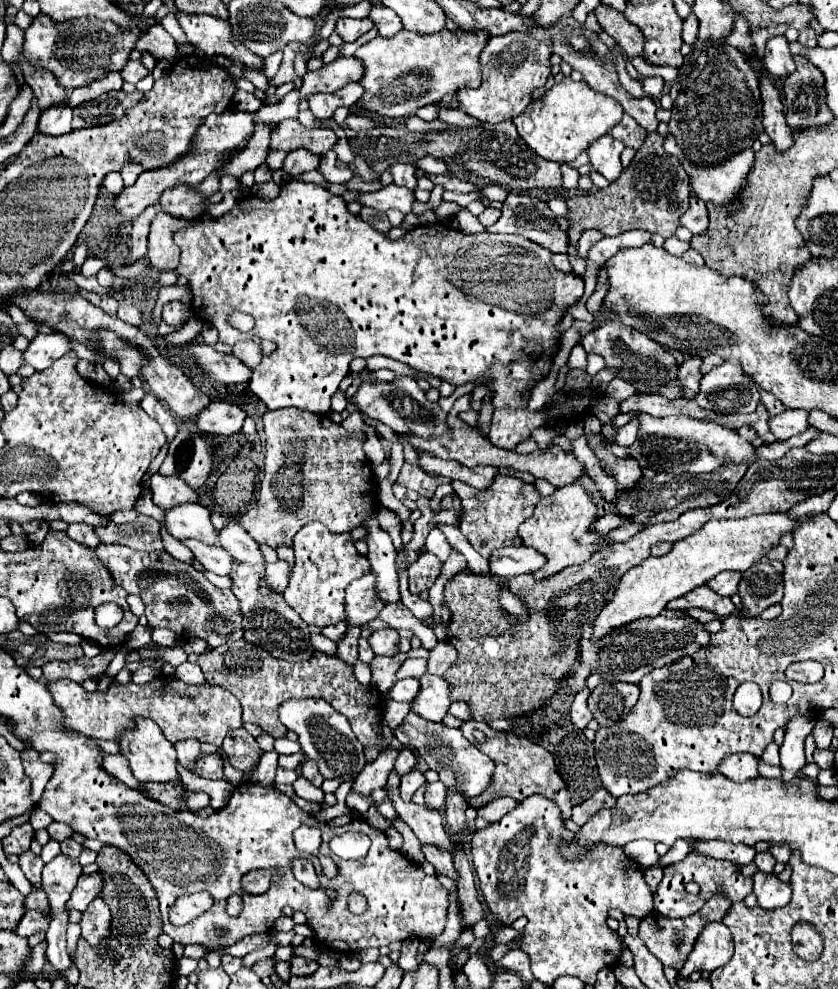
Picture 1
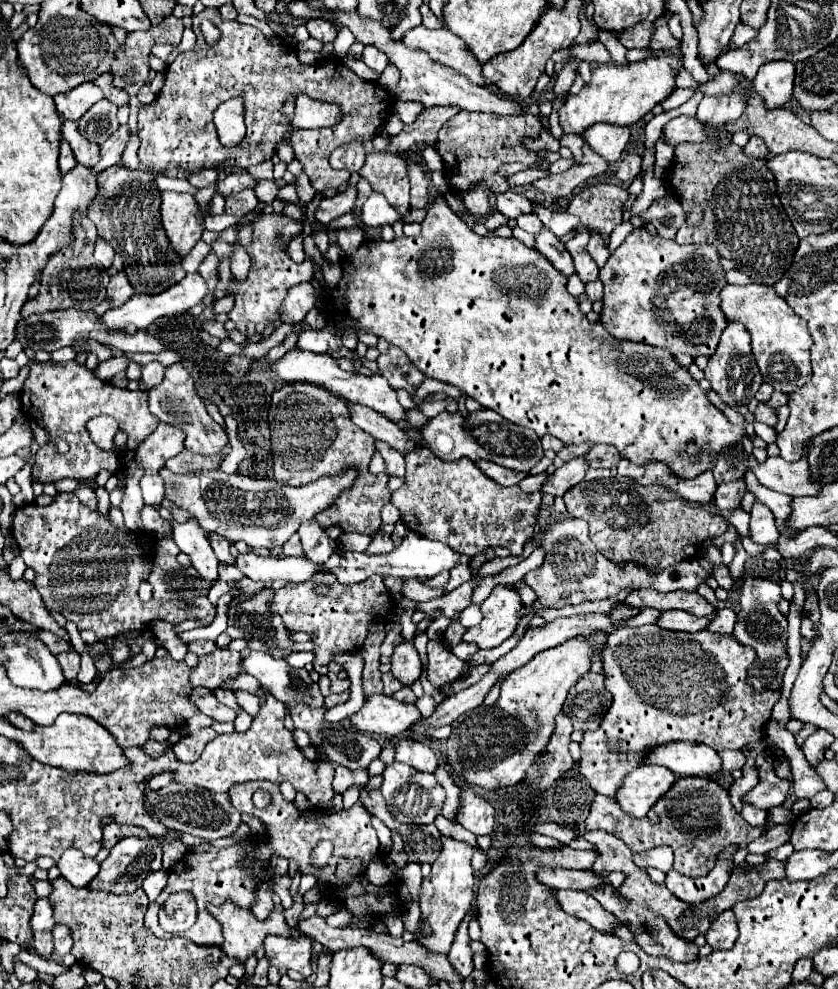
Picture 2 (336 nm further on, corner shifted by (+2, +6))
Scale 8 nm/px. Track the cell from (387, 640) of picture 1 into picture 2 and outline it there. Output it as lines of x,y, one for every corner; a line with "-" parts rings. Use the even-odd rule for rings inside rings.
405,640
395,646
391,654
391,674
405,686
421,676
421,660
413,646
413,640

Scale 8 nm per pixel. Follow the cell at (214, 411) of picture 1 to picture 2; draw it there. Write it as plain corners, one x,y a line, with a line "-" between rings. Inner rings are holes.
159,424
155,432
139,444
135,458
145,470
159,470
171,456
177,456
183,452
183,440
185,434
179,432
179,428
173,428
171,424

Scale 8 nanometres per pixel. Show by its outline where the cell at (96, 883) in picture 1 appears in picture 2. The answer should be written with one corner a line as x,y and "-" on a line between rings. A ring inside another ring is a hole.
125,838
113,846
109,856
101,862
101,870
95,880
87,886
101,892
117,892
117,894
131,894
141,888
141,882
155,870
161,868
161,844
157,838
139,840
139,838

